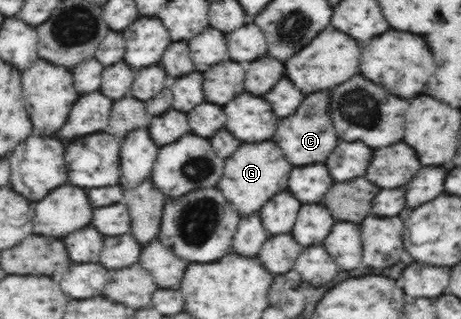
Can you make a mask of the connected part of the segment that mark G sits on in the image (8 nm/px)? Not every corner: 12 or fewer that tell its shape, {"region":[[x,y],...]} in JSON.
{"region":[[273,141],[247,143],[219,189],[241,215],[287,189],[291,163]]}

